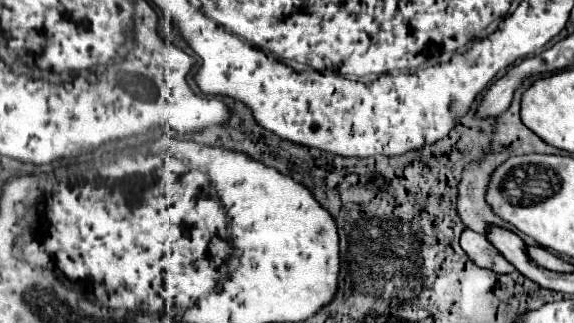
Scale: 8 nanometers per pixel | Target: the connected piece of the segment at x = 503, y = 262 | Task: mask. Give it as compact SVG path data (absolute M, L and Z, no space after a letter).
M465 229L461 233L461 247L469 255L469 259L479 267L491 269L495 273L511 273L511 271L515 271L515 267L481 233Z

